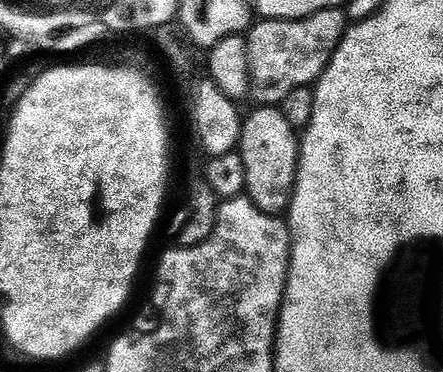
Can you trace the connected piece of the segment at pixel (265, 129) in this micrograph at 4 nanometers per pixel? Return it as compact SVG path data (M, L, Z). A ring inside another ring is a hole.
M257 106L253 113L244 117L241 125L239 151L243 166L247 169L248 199L268 216L280 217L288 213L293 203L293 191L297 188L297 167L301 161L299 132L287 122L282 109L277 106Z

